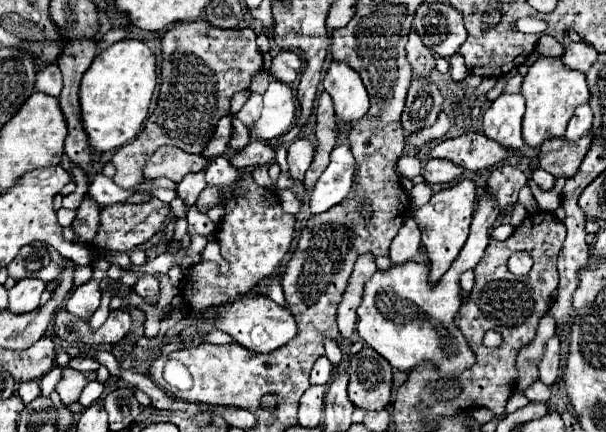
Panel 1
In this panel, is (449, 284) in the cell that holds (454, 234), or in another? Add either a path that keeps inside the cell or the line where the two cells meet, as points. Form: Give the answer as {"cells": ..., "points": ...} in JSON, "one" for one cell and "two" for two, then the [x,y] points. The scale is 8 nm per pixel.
{"cells":"two","points":[[428,265],[429,281],[431,283],[439,282],[440,278],[450,269],[452,262],[458,257],[460,250],[468,239],[479,194]]}

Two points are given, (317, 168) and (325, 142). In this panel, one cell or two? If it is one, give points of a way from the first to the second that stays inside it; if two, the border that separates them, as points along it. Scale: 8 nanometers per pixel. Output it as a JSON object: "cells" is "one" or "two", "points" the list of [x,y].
{"cells":"one","points":[[321,155]]}

